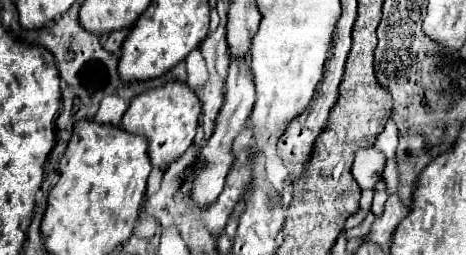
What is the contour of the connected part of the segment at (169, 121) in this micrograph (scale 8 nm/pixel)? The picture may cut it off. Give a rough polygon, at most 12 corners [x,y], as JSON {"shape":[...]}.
{"shape":[[169,82],[137,96],[123,130],[167,170],[193,144],[201,102]]}

